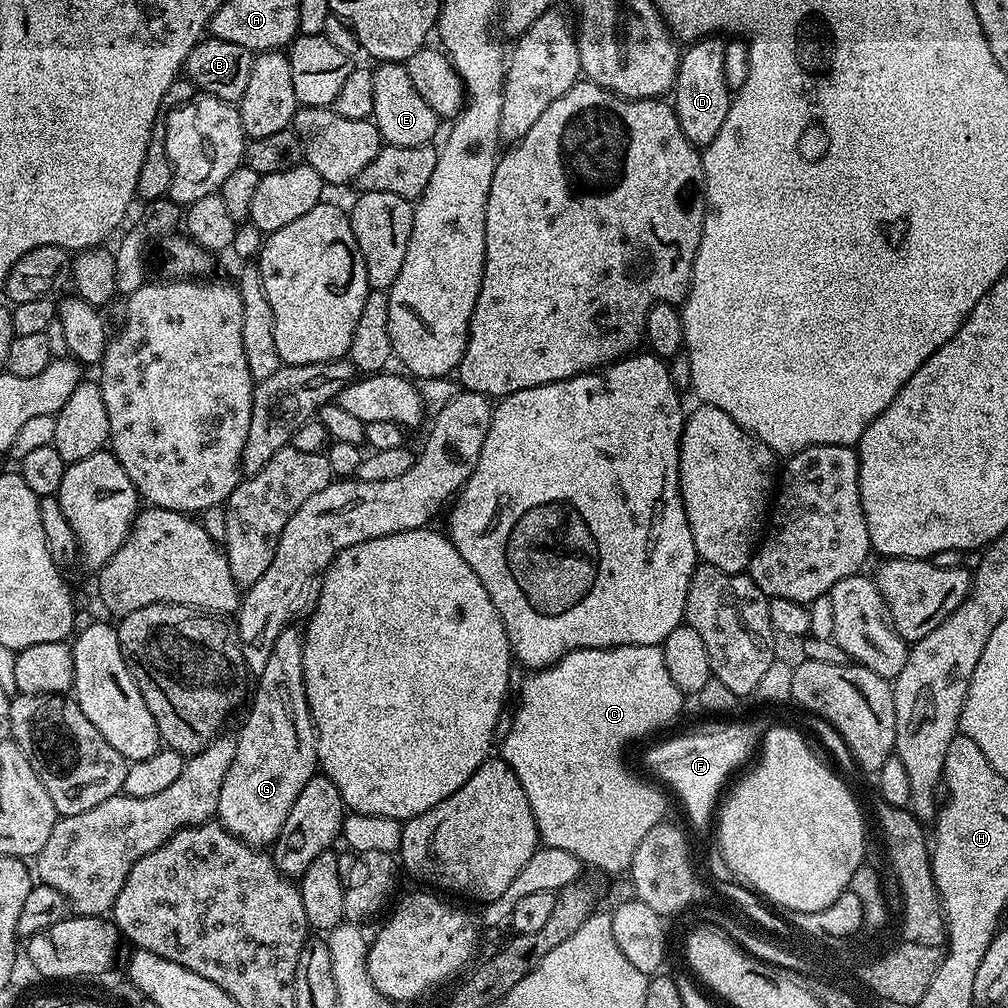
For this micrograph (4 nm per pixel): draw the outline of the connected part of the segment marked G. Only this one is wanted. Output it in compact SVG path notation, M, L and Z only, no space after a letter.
M296 626L282 629L274 642L274 650L270 650L266 670L258 674L256 693L253 696L251 693L247 705L248 717L236 736L234 762L230 762L226 782L222 782L216 811L218 823L253 846L275 845L294 802L298 802L298 794L302 794L306 782L318 772L316 728L308 709L303 657L301 629Z

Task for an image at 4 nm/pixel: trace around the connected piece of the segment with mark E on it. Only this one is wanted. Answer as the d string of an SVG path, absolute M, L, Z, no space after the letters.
M380 62L372 68L372 77L374 110L371 119L380 132L381 141L394 146L432 144L442 120L434 110L430 110L430 106L426 106L422 94L414 90L414 82L410 82L407 67L400 62Z

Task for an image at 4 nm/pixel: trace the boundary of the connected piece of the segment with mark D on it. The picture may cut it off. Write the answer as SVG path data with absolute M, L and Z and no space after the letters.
M713 34L691 41L688 49L685 47L680 53L674 85L674 107L682 134L686 134L688 141L697 146L714 142L714 134L722 130L722 122L726 122L726 114L732 105L732 96L724 77L724 46L725 41Z

